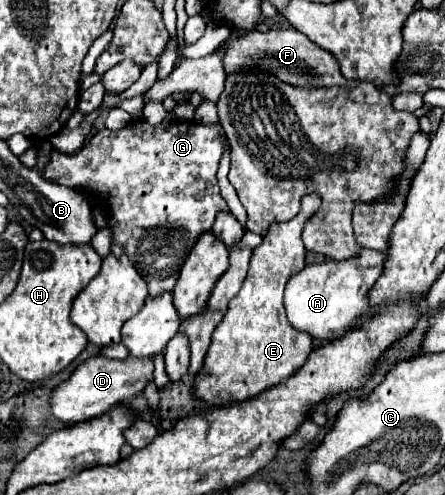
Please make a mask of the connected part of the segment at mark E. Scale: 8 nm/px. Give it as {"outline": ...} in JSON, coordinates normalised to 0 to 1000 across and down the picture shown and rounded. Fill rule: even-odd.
{"outline":[[[710,392],[683,396],[674,428],[661,436],[661,444],[611,453],[607,465],[593,473],[593,489],[580,501],[571,501],[548,578],[517,606],[512,630],[503,634],[499,651],[485,659],[485,667],[476,675],[476,699],[467,703],[458,739],[440,756],[440,768],[436,768],[436,792],[458,812],[481,812],[481,804],[490,804],[490,800],[517,804],[517,812],[562,808],[562,804],[580,800],[584,792],[643,772],[692,727],[692,719],[701,711],[701,679],[665,667],[647,651],[643,622],[638,622],[638,582],[643,582],[647,566],[688,537],[688,501],[679,489],[679,461],[692,448],[692,440],[701,440],[719,424],[719,416],[724,416],[719,396],[710,396]]]}

